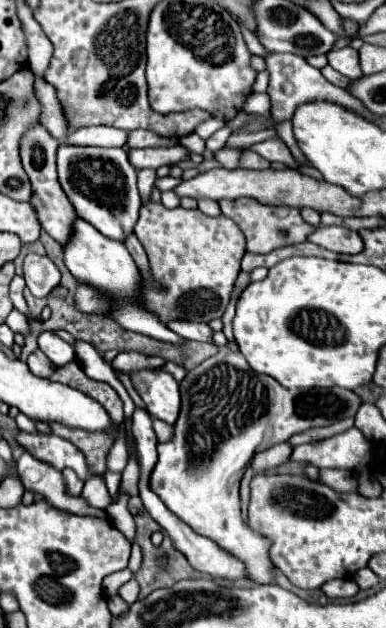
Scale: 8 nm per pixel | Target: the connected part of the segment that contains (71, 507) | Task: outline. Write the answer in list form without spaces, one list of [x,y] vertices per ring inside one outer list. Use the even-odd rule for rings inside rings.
[[[24,452],[16,460],[16,468],[24,488],[34,494],[40,494],[54,508],[64,510],[68,514],[76,514],[76,516],[96,516],[100,520],[110,522],[110,516],[106,514],[106,510],[92,508],[90,504],[86,504],[84,498],[68,494],[68,486],[60,470],[48,464],[42,464],[34,456],[28,456],[28,452]]]

